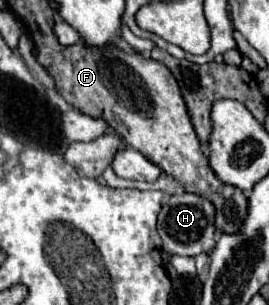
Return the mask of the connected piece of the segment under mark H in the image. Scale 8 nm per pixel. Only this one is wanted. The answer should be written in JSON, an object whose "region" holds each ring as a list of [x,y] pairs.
{"region":[[[177,193],[161,207],[157,233],[169,255],[195,257],[199,253],[209,253],[215,247],[215,205],[197,193]]]}

